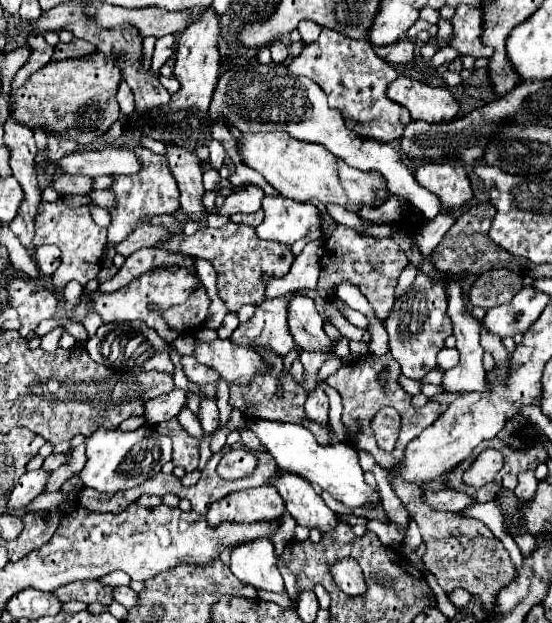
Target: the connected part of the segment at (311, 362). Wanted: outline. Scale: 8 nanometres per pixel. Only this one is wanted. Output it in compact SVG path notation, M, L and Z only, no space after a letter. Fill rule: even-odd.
M303 351L299 355L299 361L305 367L305 389L307 389L307 393L311 393L317 387L317 371L331 355L333 353L307 353L307 351Z

